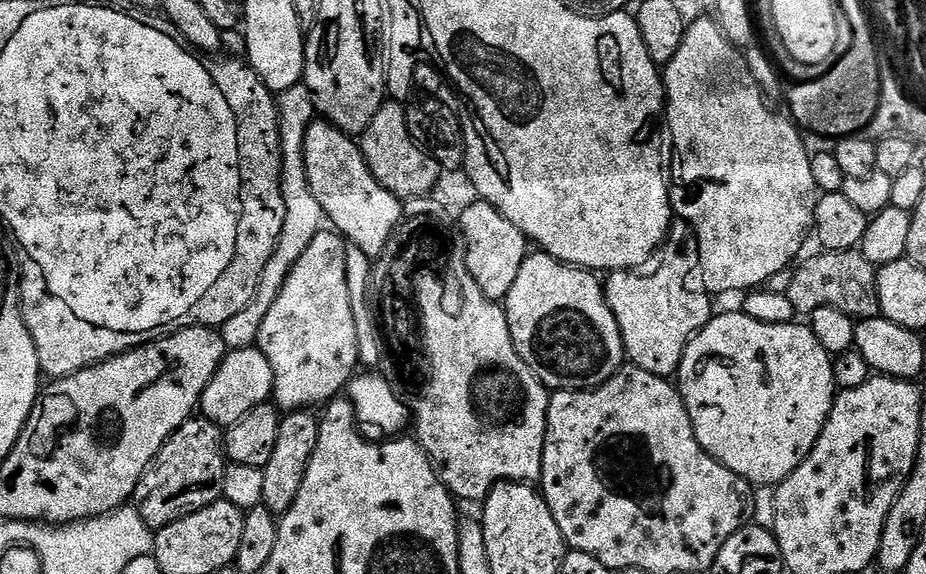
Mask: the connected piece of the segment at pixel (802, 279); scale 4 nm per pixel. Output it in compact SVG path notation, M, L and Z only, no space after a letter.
M859 250L851 252L821 251L821 256L801 266L786 291L797 313L810 314L822 306L834 306L857 321L871 320L880 315L880 298L876 281L877 265L871 264Z

